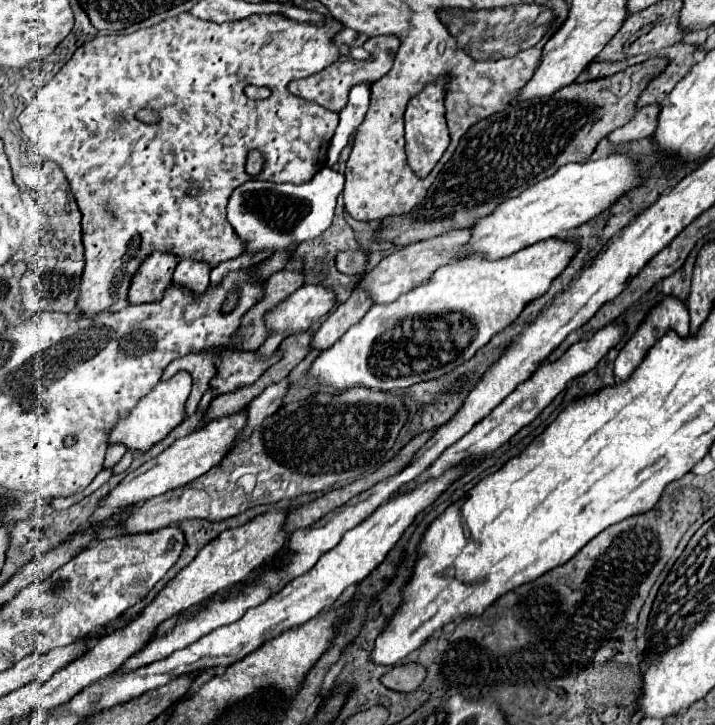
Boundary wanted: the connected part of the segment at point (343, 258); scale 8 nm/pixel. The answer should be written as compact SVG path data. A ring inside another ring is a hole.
M364 248L356 252L344 250L336 256L336 268L348 276L362 276L366 270L366 262L368 262L368 250Z

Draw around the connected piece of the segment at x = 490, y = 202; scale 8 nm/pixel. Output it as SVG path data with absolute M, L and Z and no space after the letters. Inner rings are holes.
M648 58L608 78L586 84L574 82L550 96L518 100L506 106L510 110L480 120L462 136L452 160L436 176L426 198L404 216L384 218L380 236L396 246L408 246L446 230L470 228L480 216L488 216L504 200L556 174L560 166L586 162L608 132L634 118L640 92L666 66L668 58Z

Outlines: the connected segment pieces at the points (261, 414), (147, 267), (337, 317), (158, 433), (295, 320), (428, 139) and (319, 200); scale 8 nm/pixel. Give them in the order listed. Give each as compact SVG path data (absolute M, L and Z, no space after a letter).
M284 378L284 380L280 380L280 382L272 384L272 386L268 386L258 398L254 398L254 400L246 406L246 410L248 410L248 424L246 424L244 432L238 436L238 440L242 440L242 438L248 436L256 426L260 426L264 418L272 416L272 414L282 406L282 400L284 400L284 396L288 394L288 390L290 390L290 380Z
M154 252L140 264L136 276L132 276L128 302L130 304L144 304L144 302L158 302L164 294L164 288L172 284L172 272L178 264L178 258L164 252Z
M352 292L352 296L344 304L340 304L336 312L330 314L330 318L324 320L318 332L314 332L312 348L318 348L318 350L332 348L332 344L340 340L340 336L344 336L344 332L352 324L358 324L364 318L370 306L372 306L372 300L368 300L364 292Z
M178 372L172 380L158 382L156 388L152 388L152 392L148 392L138 400L136 408L132 408L132 412L128 412L124 420L118 420L112 426L112 432L108 434L108 444L122 444L128 450L148 452L154 444L162 442L176 426L184 422L186 416L184 406L190 396L190 390L192 390L192 378L188 372Z
M302 286L266 316L272 332L312 330L336 304L336 292L328 286Z
M436 78L434 82L426 84L424 90L420 90L416 96L410 98L404 114L406 122L406 154L408 154L408 164L412 170L422 178L428 176L434 164L442 158L444 150L450 144L450 134L444 118L444 96L448 90L448 78Z
M328 166L322 168L308 184L300 186L248 180L230 196L228 222L234 226L236 234L246 240L248 252L258 252L262 248L288 248L290 244L300 244L320 236L332 224L336 198L342 188L344 176Z

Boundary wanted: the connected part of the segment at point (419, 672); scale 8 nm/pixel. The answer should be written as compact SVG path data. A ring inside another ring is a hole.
M404 664L388 670L380 682L396 692L412 692L416 690L426 678L426 668L422 664Z

